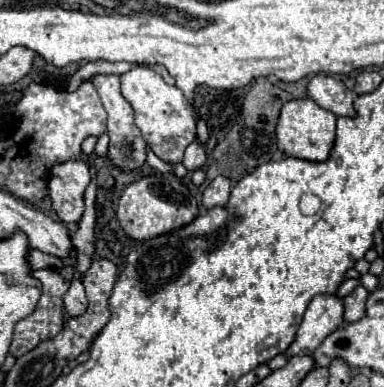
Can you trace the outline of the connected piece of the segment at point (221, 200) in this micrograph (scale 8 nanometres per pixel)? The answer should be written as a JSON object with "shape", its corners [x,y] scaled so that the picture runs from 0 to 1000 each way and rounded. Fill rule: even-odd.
{"shape":[[[565,455],[529,496],[529,532],[534,537],[560,537],[560,532],[591,532],[591,517],[596,517],[596,501],[602,501],[602,470],[596,460],[586,455]]]}

